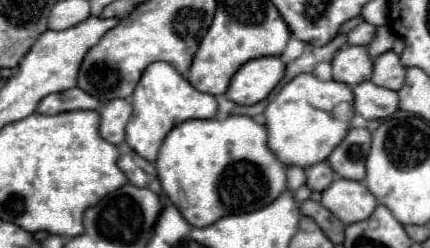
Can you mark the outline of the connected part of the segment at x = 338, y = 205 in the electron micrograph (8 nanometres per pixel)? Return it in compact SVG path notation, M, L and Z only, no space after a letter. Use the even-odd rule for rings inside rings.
M338 178L330 184L328 190L322 192L322 206L326 206L344 224L352 224L366 220L378 202L362 182Z

